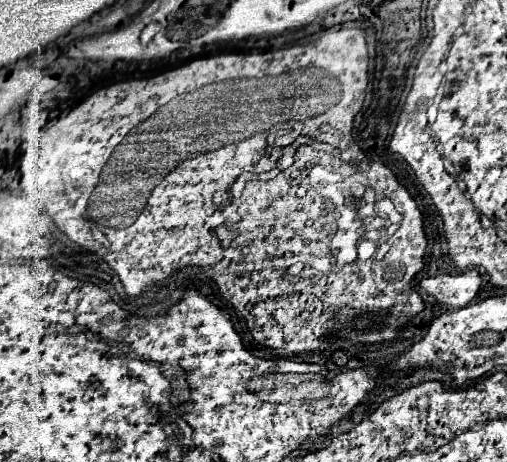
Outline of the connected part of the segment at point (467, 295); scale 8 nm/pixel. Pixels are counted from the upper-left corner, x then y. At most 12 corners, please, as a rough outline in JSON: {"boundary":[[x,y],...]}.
{"boundary":[[476,269],[460,275],[436,275],[420,287],[440,303],[466,307],[478,293]]}

